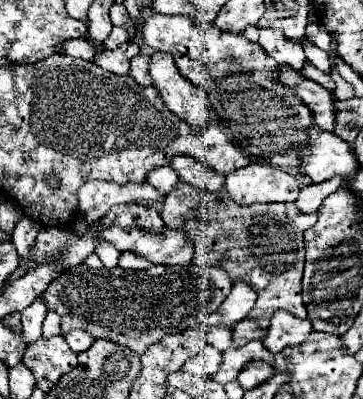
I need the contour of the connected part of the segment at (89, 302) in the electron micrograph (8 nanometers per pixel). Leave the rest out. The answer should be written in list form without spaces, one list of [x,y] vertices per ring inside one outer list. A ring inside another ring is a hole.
[[[85,263],[67,269],[45,291],[43,301],[49,311],[61,315],[61,331],[67,335],[73,329],[83,329],[95,339],[107,339],[145,353],[149,345],[165,335],[183,333],[189,327],[203,325],[203,319],[217,311],[229,295],[233,283],[219,267],[199,267],[195,263],[165,267],[153,265],[145,271],[91,269]]]

